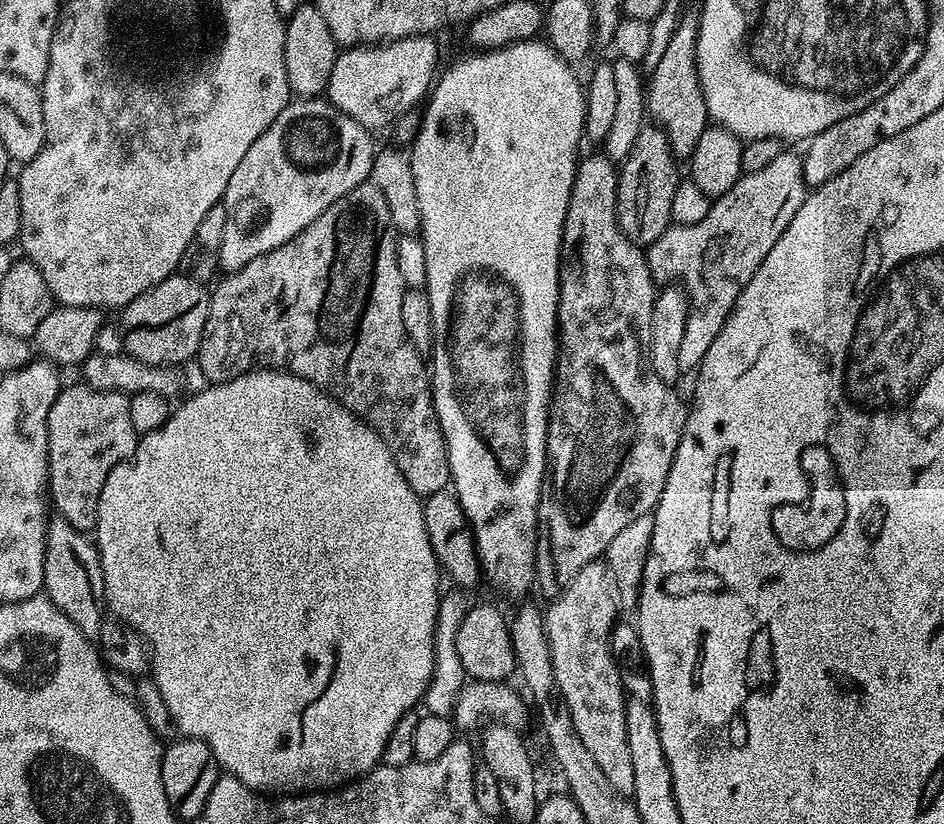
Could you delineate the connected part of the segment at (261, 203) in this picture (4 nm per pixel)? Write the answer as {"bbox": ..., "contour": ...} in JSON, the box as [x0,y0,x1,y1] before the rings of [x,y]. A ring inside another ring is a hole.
{"bbox":[218,98,374,273],"contour":[[[296,98],[289,102],[282,110],[282,114],[278,114],[278,118],[274,118],[274,122],[270,122],[270,126],[258,138],[258,142],[254,142],[254,146],[250,146],[250,150],[246,150],[242,162],[238,162],[234,174],[230,174],[230,182],[226,182],[222,201],[224,209],[226,209],[226,231],[222,234],[222,246],[218,249],[219,267],[225,273],[236,272],[242,266],[246,266],[246,262],[250,262],[259,256],[265,256],[270,250],[290,242],[290,238],[294,238],[299,232],[306,230],[306,226],[310,226],[310,222],[314,222],[314,218],[321,216],[331,204],[338,202],[338,198],[350,194],[350,190],[354,190],[354,186],[365,183],[372,175],[372,158],[374,155],[372,136],[373,133],[369,129],[363,128],[358,122],[354,122],[354,118],[343,116],[335,106],[328,103],[327,99]]]}

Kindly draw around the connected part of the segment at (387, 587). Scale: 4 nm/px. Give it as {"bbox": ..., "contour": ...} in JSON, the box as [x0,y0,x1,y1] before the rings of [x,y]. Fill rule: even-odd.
{"bbox":[94,370,442,794],"contour":[[[253,370],[245,376],[227,380],[224,384],[212,384],[201,392],[189,395],[187,399],[188,401],[181,408],[177,407],[173,411],[172,417],[161,428],[143,433],[137,439],[132,457],[116,464],[106,478],[106,486],[102,486],[102,494],[98,502],[98,519],[94,529],[94,543],[100,553],[106,602],[114,615],[119,616],[133,633],[141,632],[136,634],[146,641],[150,649],[150,676],[155,680],[156,688],[162,690],[162,698],[166,702],[166,710],[170,710],[175,731],[181,737],[206,742],[206,746],[212,748],[214,758],[227,775],[238,778],[247,788],[253,788],[261,794],[307,794],[335,790],[351,781],[359,780],[361,776],[365,776],[381,763],[384,747],[390,738],[390,730],[394,730],[402,714],[413,711],[417,707],[416,703],[419,705],[423,701],[428,683],[432,678],[432,671],[435,670],[435,628],[442,595],[442,585],[440,586],[442,569],[440,563],[436,561],[436,555],[430,546],[430,538],[426,534],[421,497],[417,496],[414,490],[410,490],[386,442],[382,442],[380,435],[367,422],[342,407],[324,389],[315,388],[310,382],[292,375],[287,370]]]}

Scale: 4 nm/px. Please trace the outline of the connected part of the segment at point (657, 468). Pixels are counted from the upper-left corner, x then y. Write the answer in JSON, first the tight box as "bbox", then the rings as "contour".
{"bbox":[536,154,689,598],"contour":[[[603,154],[588,156],[576,166],[576,177],[568,203],[568,213],[564,219],[564,233],[560,239],[560,293],[558,294],[558,310],[556,311],[556,330],[558,333],[558,351],[556,353],[556,378],[552,381],[552,405],[548,407],[548,446],[554,446],[556,460],[560,460],[556,468],[556,484],[558,484],[558,500],[554,514],[546,516],[538,514],[536,519],[536,584],[548,595],[548,598],[561,596],[574,582],[574,574],[582,570],[590,562],[601,559],[607,553],[610,542],[618,538],[618,530],[630,526],[634,518],[647,516],[660,501],[662,490],[666,486],[666,478],[670,474],[670,466],[674,462],[674,454],[678,450],[678,442],[684,433],[688,421],[689,405],[675,391],[673,385],[666,384],[654,374],[654,366],[650,366],[650,318],[652,303],[656,301],[657,285],[648,269],[648,257],[641,245],[625,238],[616,220],[616,191],[618,190],[618,168],[613,161]]]}

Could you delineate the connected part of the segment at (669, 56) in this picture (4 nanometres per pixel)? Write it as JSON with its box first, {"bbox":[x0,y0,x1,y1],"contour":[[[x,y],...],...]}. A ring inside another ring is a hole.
{"bbox":[646,11,709,157],"contour":[[[685,11],[674,30],[674,38],[670,38],[670,46],[662,53],[662,59],[658,66],[650,73],[646,82],[646,112],[651,123],[662,129],[668,138],[668,146],[673,157],[691,157],[694,146],[698,146],[698,138],[702,138],[704,129],[709,127],[708,111],[704,95],[700,89],[700,79],[696,73],[696,39],[698,38],[698,26],[700,17],[695,11]]]}

